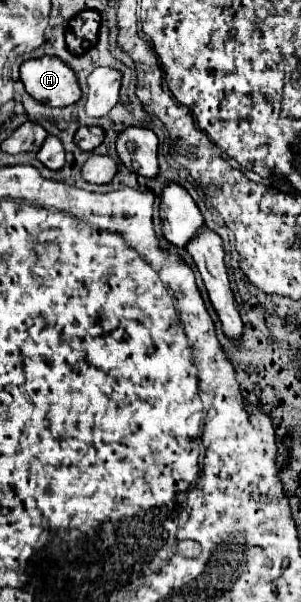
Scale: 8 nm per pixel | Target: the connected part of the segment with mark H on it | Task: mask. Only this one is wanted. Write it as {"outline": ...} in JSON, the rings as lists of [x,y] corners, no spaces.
{"outline":[[[55,56],[23,62],[21,82],[31,98],[51,108],[65,108],[81,98],[75,72]]]}

